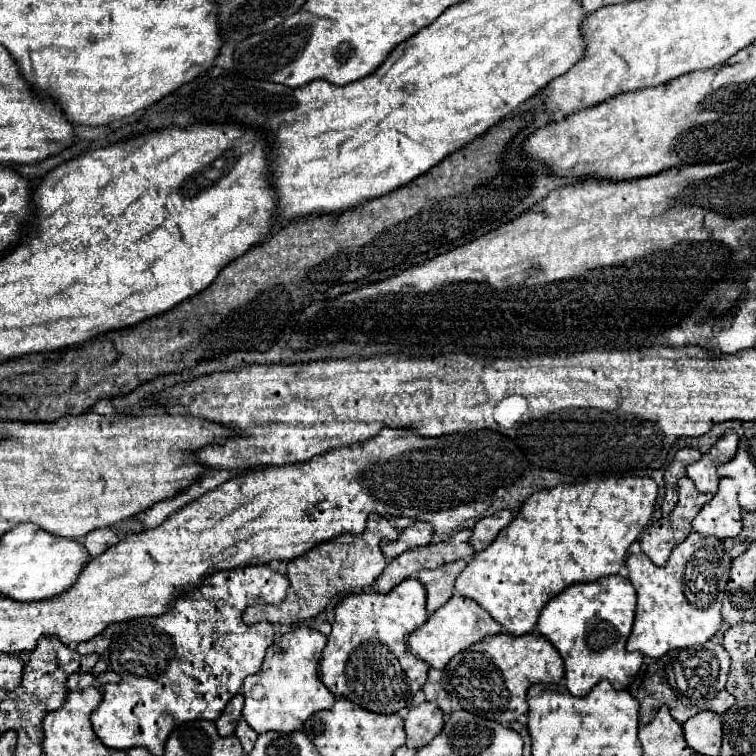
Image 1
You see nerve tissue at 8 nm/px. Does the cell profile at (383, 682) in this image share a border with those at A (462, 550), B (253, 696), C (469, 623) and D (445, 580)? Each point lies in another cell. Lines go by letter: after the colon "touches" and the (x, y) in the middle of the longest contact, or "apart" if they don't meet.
A: touches (394, 586)
B: touches (319, 675)
C: touches (408, 644)
D: touches (425, 592)

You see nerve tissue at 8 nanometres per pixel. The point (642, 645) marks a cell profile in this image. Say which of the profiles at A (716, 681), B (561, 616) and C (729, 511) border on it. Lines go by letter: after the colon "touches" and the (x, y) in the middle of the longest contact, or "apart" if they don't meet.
A: touches (696, 645)
B: touches (633, 620)
C: touches (707, 535)

